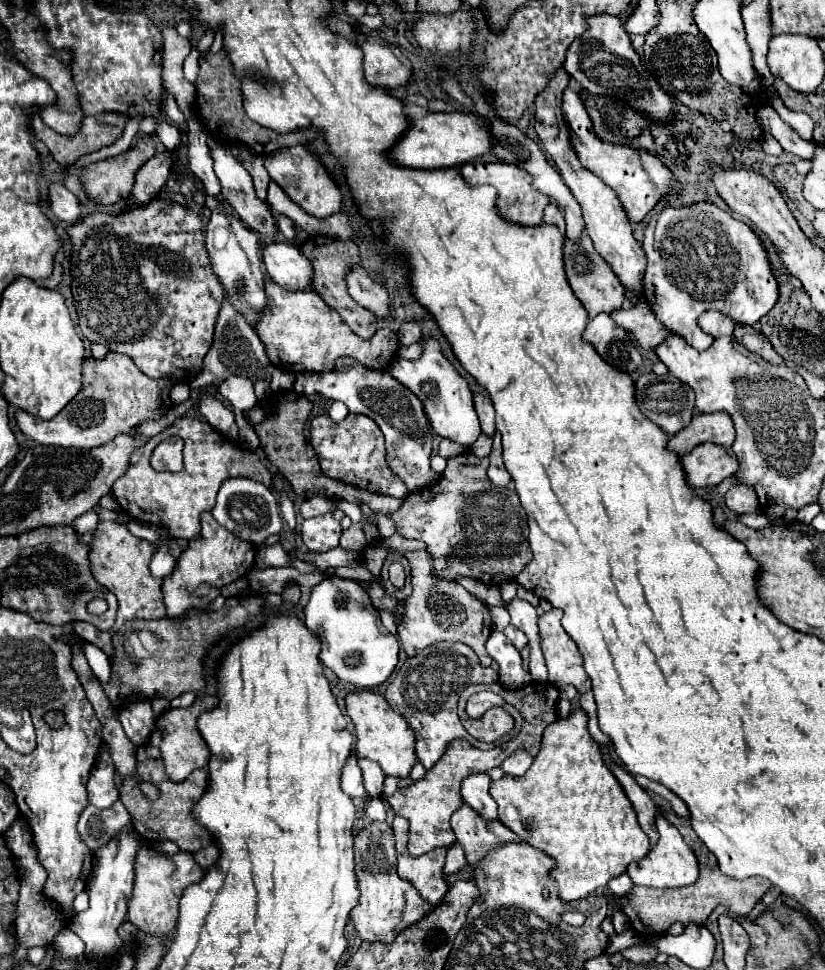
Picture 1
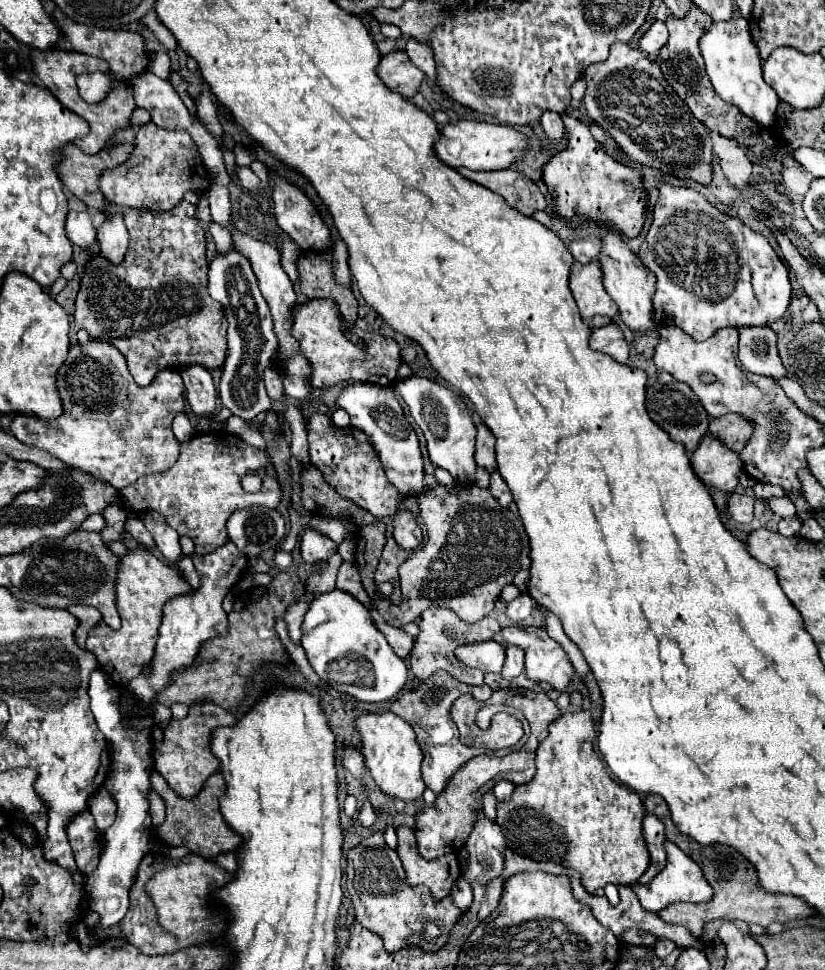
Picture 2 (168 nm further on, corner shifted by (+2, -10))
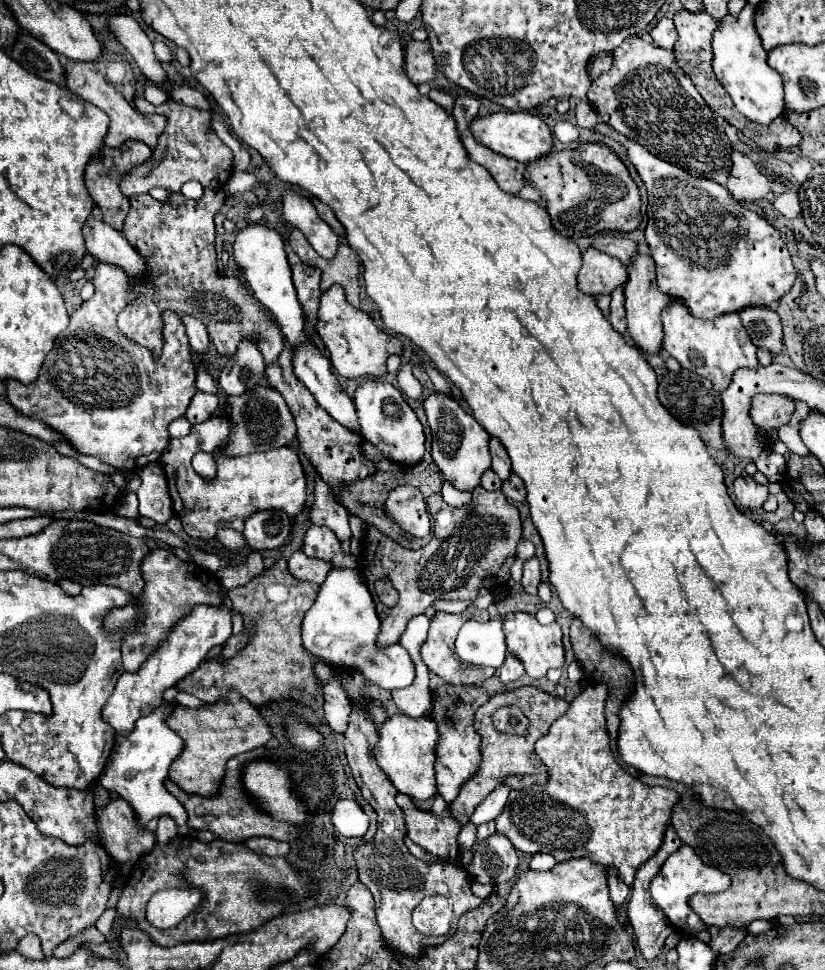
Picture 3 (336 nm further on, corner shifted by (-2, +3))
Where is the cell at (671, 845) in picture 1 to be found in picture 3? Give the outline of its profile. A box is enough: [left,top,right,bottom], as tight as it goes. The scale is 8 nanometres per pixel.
[650,844,730,930]

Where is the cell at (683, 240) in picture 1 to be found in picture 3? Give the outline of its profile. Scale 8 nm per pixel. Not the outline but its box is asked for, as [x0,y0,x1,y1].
[596,122,796,320]

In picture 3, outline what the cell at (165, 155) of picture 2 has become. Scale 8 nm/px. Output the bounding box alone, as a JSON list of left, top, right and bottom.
[120,98,232,196]

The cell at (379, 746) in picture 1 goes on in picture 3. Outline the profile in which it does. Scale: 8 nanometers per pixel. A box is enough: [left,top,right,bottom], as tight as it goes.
[374,714,438,800]

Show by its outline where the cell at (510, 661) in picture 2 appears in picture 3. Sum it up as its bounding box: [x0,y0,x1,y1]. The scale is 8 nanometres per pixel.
[498,654,524,682]

